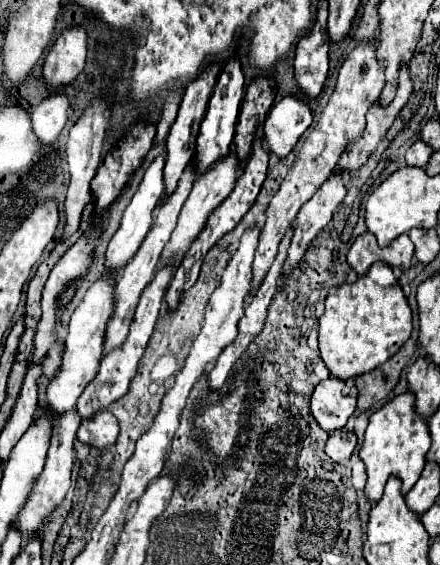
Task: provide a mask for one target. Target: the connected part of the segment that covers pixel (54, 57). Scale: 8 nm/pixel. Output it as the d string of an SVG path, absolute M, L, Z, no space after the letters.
M71 28L57 36L43 64L43 78L49 88L63 90L81 74L85 66L85 42L87 34L83 28Z

